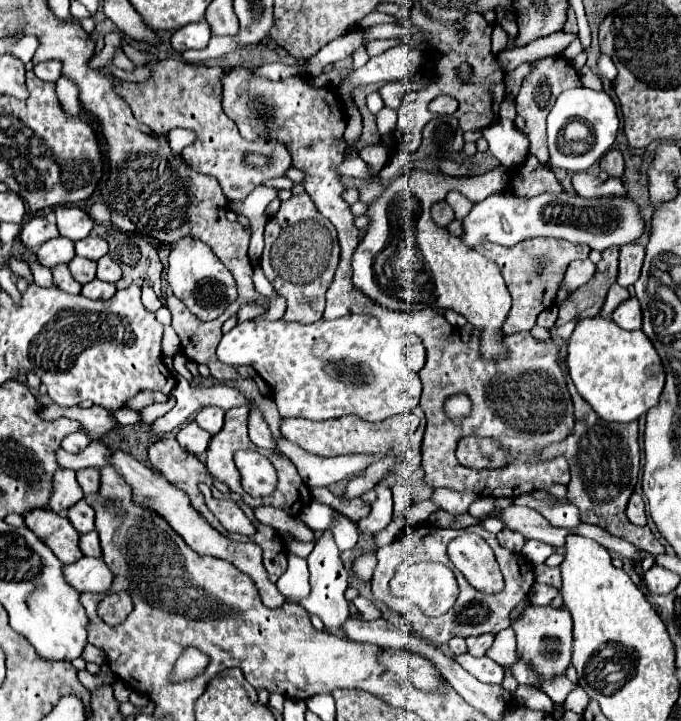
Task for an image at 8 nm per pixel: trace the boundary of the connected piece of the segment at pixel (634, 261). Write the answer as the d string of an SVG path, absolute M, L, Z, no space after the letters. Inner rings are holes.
M639 243L625 245L619 249L619 279L617 279L617 283L621 287L631 287L639 279L641 267L643 267L643 257L645 257L645 247Z

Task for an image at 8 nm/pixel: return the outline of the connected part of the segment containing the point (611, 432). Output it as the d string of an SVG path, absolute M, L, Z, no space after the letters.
M567 377L567 385L575 405L573 433L567 437L567 441L561 441L557 445L551 445L549 449L543 449L539 453L539 459L547 461L549 457L559 457L559 455L567 457L569 471L571 471L571 481L567 483L567 501L571 505L577 505L577 509L581 511L583 523L597 525L605 529L607 533L633 543L641 553L647 553L647 555L665 553L663 545L653 537L649 527L631 525L625 517L625 505L637 485L637 475L641 469L637 421L625 423L625 425L601 425L601 419L597 417L597 413L593 413L593 409L589 409L589 405L577 393L569 377Z

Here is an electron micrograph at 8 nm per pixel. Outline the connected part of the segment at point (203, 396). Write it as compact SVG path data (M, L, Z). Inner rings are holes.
M177 377L177 385L173 389L177 405L161 419L153 423L153 433L173 431L175 427L183 425L189 415L197 413L203 407L221 407L229 411L233 407L249 405L249 401L229 385L211 385L211 387L193 387L183 377Z

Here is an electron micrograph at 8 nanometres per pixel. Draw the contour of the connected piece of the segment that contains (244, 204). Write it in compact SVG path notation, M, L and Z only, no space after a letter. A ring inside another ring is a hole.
M257 187L253 189L243 201L229 201L229 209L247 217L249 225L253 229L251 245L249 245L249 259L251 263L257 263L263 253L263 225L267 223L267 205L277 197L277 189L271 187Z

